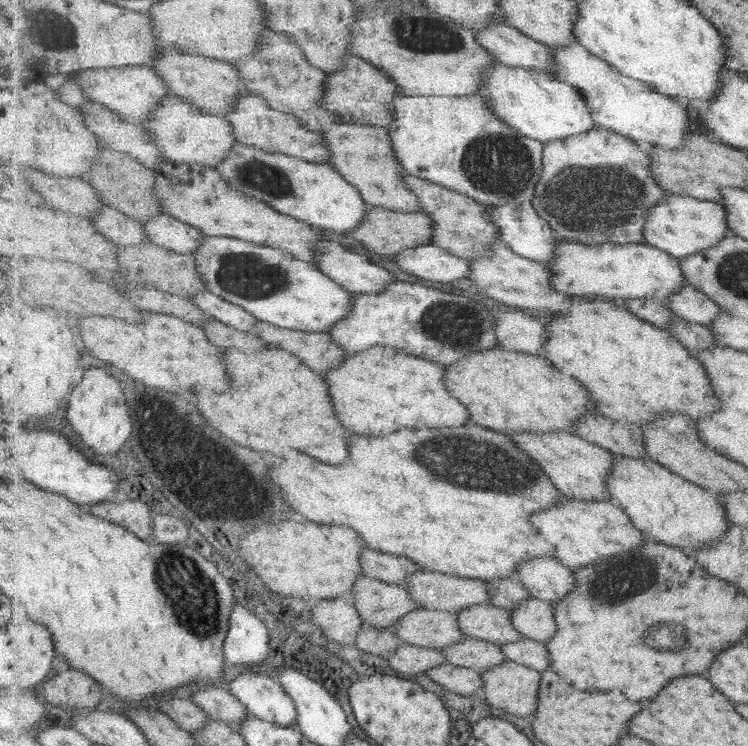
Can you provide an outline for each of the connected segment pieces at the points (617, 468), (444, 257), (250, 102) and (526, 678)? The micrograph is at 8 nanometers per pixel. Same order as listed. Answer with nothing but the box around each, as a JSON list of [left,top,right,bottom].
[[607,455,729,554],[391,244,472,282],[225,90,331,164],[482,660,541,719]]

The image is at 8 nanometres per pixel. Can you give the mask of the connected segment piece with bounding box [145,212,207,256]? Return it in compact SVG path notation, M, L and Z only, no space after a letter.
M163 212L145 223L146 233L152 242L167 249L188 251L193 256L200 242L207 236L200 228Z

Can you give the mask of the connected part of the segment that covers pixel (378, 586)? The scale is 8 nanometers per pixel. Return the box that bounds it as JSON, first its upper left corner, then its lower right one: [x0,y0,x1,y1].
[349,574,423,630]

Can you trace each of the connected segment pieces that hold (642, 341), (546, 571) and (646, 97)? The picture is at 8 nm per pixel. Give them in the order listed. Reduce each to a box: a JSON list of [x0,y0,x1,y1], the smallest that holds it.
[[543,296,719,426],[514,557,577,603],[551,42,693,148]]

